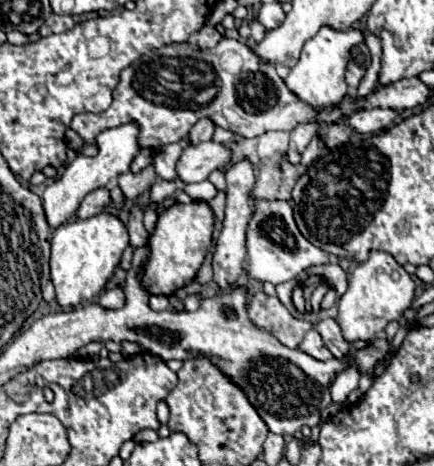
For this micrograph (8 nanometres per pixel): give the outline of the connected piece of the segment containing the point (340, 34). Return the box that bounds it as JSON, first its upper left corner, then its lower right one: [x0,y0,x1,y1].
[285,27,363,111]

